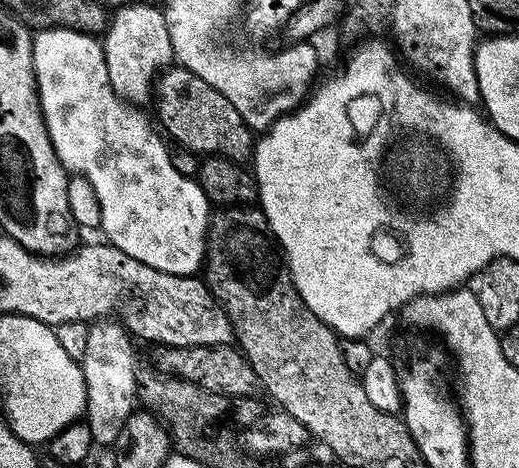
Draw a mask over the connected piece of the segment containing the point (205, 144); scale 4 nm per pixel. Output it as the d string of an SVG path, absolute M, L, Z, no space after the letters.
M177 64L162 70L156 82L156 102L157 98L161 129L166 129L184 149L197 156L231 158L233 162L241 163L251 157L252 131L244 124L242 114L236 112L216 88L200 80L196 72Z

